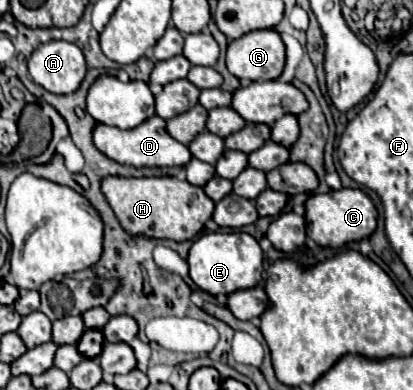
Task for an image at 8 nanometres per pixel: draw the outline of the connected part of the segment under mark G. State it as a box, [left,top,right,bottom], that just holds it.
[226,29,284,79]

